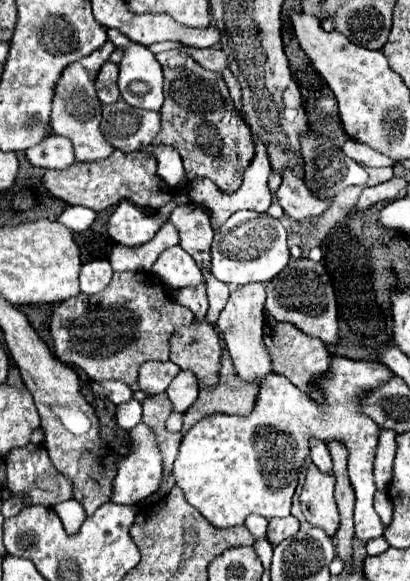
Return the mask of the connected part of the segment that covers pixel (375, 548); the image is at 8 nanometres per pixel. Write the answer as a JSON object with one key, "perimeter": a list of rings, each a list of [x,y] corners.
{"perimeter":[[[384,537],[372,539],[365,544],[365,548],[369,556],[380,554],[387,550],[389,547],[390,546]]]}

